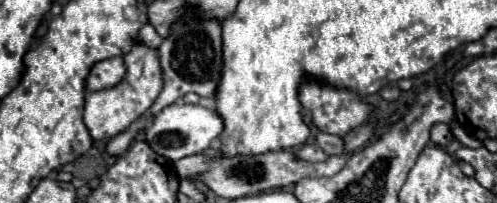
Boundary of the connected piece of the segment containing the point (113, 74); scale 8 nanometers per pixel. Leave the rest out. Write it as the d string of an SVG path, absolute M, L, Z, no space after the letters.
M119 56L115 58L107 58L101 62L95 62L89 70L89 76L85 80L85 88L89 92L95 90L103 90L103 88L111 88L115 84L119 84L125 76L125 64Z

